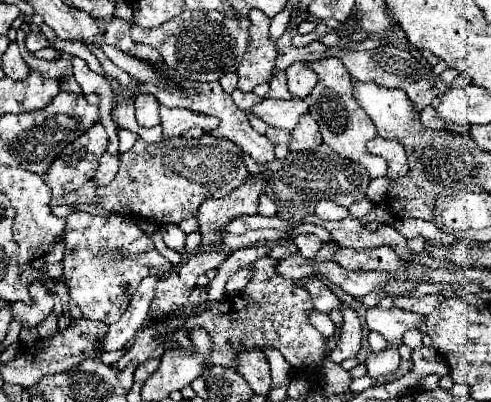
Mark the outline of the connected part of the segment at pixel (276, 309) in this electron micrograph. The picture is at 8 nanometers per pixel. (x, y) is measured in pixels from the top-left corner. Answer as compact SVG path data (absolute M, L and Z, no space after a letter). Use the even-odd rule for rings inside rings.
M271 256L259 258L259 260L253 264L253 276L251 276L247 288L245 288L241 294L235 294L235 296L227 294L229 302L227 302L227 298L223 298L223 300L219 300L219 302L211 302L211 300L207 298L205 286L193 288L193 292L191 292L191 296L189 296L189 304L187 304L185 308L181 308L181 310L177 310L177 312L173 312L171 316L165 318L165 320L169 320L169 318L179 318L179 316L185 314L185 324L183 324L181 328L177 328L173 334L169 332L167 338L163 338L163 348L165 348L165 352L175 350L175 348L193 350L189 332L195 330L195 328L203 328L203 330L209 334L211 344L213 344L213 346L211 346L211 360L209 360L209 364L207 364L209 368L215 366L215 364L219 364L219 366L225 366L225 368L233 368L233 370L235 370L235 368L237 368L237 356L239 356L241 352L245 352L245 350L277 348L277 350L281 350L283 358L291 364L293 370L301 370L301 366L303 366L303 370L307 370L307 372L315 370L317 364L325 358L325 342L327 342L327 338L309 322L309 314L313 312L309 292L307 292L305 288L297 286L293 280L283 278L283 276L277 272L277 264L279 264L279 260L275 260L275 258L271 258ZM195 306L203 306L203 310L201 310L199 314L193 314L191 308L195 308Z

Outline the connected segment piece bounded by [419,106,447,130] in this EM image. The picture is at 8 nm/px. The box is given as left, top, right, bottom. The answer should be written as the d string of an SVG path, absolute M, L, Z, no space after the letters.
M427 106L425 110L421 110L419 116L421 116L421 122L423 122L427 128L431 128L431 130L445 130L445 126L447 126L447 124L437 116L437 112L435 112L431 106Z

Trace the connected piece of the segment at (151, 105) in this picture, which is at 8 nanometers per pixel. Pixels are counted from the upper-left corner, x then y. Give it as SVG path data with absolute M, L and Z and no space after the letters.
M139 94L135 98L135 110L139 126L151 128L159 124L159 102L153 98L153 94Z

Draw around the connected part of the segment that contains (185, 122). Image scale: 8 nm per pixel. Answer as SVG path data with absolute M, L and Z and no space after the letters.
M160 105L160 120L163 138L181 136L189 128L201 128L205 132L211 132L219 124L219 118L215 118L215 116L201 116L199 112L193 112L193 110L169 108L164 105Z

